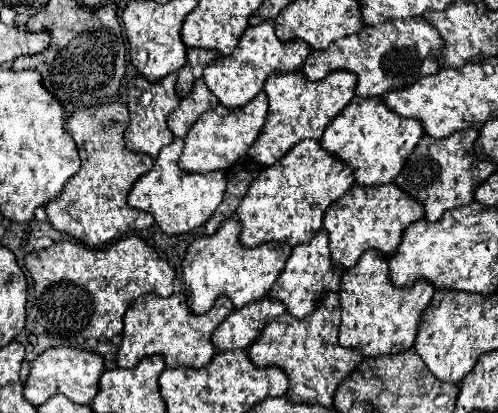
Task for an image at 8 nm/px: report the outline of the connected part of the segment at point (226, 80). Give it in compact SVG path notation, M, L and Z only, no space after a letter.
M264 21L256 27L248 27L228 57L218 57L204 69L204 83L208 89L218 97L218 101L228 109L238 109L252 101L264 87L268 75L272 73L290 73L304 65L306 57L310 53L310 47L304 41L290 41L282 43L274 35L274 21Z

